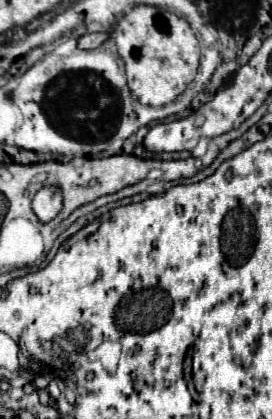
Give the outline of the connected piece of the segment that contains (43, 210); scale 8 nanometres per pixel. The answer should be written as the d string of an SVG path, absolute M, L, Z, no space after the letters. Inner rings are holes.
M44 186L32 198L32 212L40 222L50 222L62 210L62 194L56 186Z

